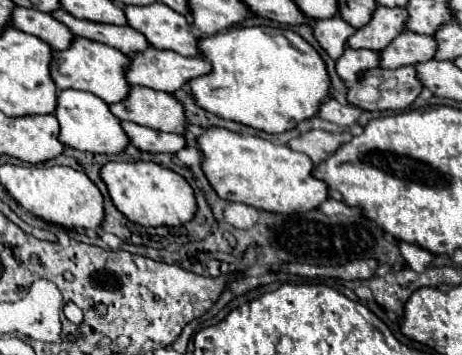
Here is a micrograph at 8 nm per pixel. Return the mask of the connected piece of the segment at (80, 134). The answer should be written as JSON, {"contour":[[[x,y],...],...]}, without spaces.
{"contour":[[[61,90],[55,116],[61,124],[59,140],[65,146],[93,154],[121,154],[129,146],[129,138],[121,128],[121,120],[117,120],[117,116],[109,112],[109,106],[103,100],[97,100],[97,96],[93,96],[91,92]]]}

